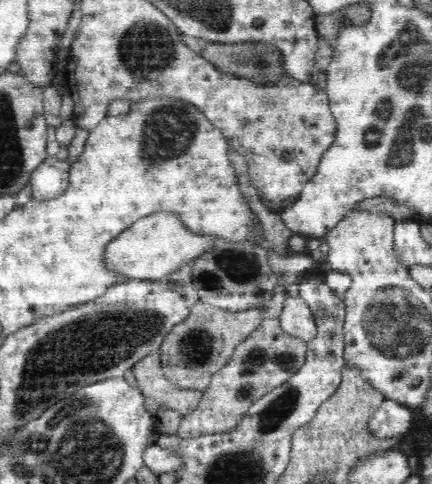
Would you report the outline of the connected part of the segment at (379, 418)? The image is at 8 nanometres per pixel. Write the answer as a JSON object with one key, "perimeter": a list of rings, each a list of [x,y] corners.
{"perimeter":[[[385,399],[382,405],[374,411],[368,428],[379,439],[399,436],[406,438],[408,430],[411,428],[414,412],[404,404]]]}

